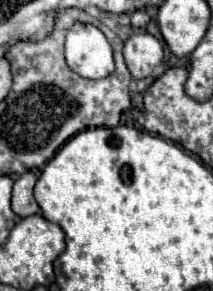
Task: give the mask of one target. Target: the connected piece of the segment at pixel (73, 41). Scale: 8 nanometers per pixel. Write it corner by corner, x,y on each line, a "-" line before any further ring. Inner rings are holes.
76,22
66,36
66,62
68,66
90,80
106,78
114,72
112,46
94,24

